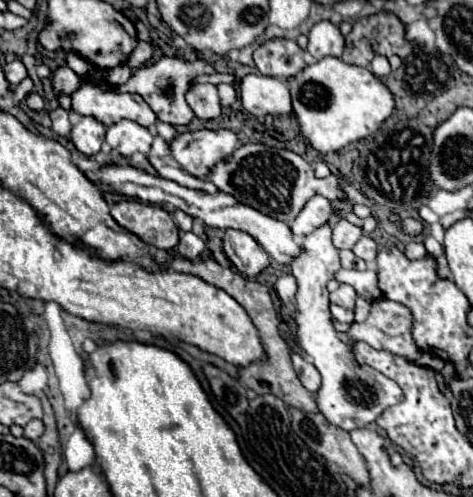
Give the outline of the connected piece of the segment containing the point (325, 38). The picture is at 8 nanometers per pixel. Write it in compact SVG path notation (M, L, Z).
M329 20L317 22L311 28L307 52L311 56L315 56L317 60L325 58L325 56L337 56L337 58L341 58L343 48L345 48L345 40L343 40L339 28L333 26Z

